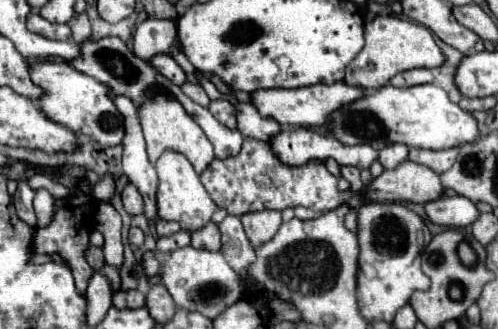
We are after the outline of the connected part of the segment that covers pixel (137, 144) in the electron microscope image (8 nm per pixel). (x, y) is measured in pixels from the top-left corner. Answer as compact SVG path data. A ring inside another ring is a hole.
M114 95L116 109L124 117L124 175L130 183L140 191L144 197L144 215L148 219L156 219L156 189L158 189L158 175L154 165L146 153L146 141L142 135L142 127L138 121L138 107L126 95Z

